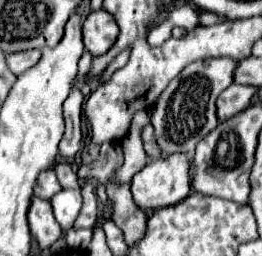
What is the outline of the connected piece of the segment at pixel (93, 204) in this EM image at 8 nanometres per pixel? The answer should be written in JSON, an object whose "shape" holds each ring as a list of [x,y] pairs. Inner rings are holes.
{"shape":[[[85,183],[83,189],[83,209],[81,209],[81,217],[77,219],[75,229],[79,227],[93,227],[97,217],[99,217],[99,205],[97,205],[97,193],[95,193],[95,185],[93,183]]]}

